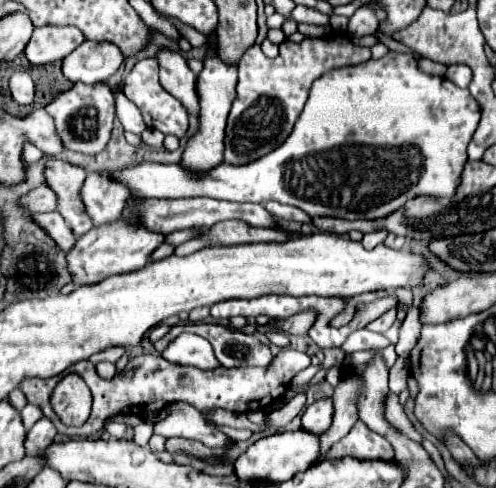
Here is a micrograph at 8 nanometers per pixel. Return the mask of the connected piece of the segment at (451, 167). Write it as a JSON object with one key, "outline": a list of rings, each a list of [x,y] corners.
{"outline":[[[390,51],[388,55],[384,55],[382,59],[368,59],[364,63],[358,65],[350,65],[350,67],[342,67],[342,69],[334,69],[326,75],[322,75],[318,81],[312,83],[310,87],[310,95],[306,101],[304,111],[300,113],[294,131],[290,133],[290,137],[278,147],[274,149],[270,155],[264,155],[262,159],[256,159],[254,163],[248,163],[246,167],[236,167],[236,165],[228,165],[222,163],[218,167],[214,167],[212,171],[204,173],[204,175],[194,175],[188,173],[186,169],[182,169],[180,165],[160,165],[160,163],[140,163],[122,171],[114,171],[110,173],[114,179],[126,183],[130,187],[132,193],[138,193],[146,199],[180,199],[180,197],[214,197],[214,199],[226,199],[226,201],[252,201],[252,203],[264,203],[264,201],[278,201],[284,205],[294,205],[298,209],[302,209],[306,215],[316,217],[316,215],[330,215],[330,217],[342,217],[342,219],[384,219],[386,215],[394,213],[398,207],[402,207],[406,201],[420,197],[420,195],[432,195],[432,197],[450,197],[454,195],[454,191],[458,189],[460,177],[462,177],[462,167],[468,161],[466,149],[468,143],[476,131],[476,125],[480,121],[480,107],[478,103],[472,99],[472,95],[468,93],[468,89],[458,89],[454,83],[450,83],[444,77],[432,77],[426,75],[422,71],[418,71],[416,67],[416,59],[412,55],[404,55],[404,53],[394,53]]]}

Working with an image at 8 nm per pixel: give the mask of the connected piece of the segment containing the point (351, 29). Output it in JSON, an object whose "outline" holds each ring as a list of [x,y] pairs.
{"outline":[[[360,7],[352,17],[348,25],[348,33],[354,37],[364,37],[364,35],[374,35],[374,29],[378,27],[378,19],[374,17],[372,9]]]}

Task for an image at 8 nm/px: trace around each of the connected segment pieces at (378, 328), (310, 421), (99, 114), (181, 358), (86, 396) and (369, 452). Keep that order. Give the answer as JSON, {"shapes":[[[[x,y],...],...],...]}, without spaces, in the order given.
{"shapes":[[[[392,307],[390,311],[386,311],[386,313],[380,315],[378,319],[374,319],[370,325],[366,325],[366,329],[368,329],[368,331],[376,331],[376,333],[386,333],[386,331],[392,327],[394,321],[396,321],[396,309]]],[[[320,399],[312,403],[304,413],[302,413],[302,427],[304,431],[326,431],[332,423],[332,399]]],[[[74,83],[72,89],[60,93],[44,109],[54,117],[64,149],[94,155],[106,147],[112,131],[112,121],[114,121],[114,97],[108,83],[96,83],[96,85]]],[[[182,333],[180,337],[176,337],[162,351],[162,357],[172,361],[172,363],[194,365],[194,367],[202,367],[202,369],[220,367],[210,343],[206,339],[194,335],[194,333]]],[[[68,373],[54,389],[54,395],[50,397],[50,405],[54,407],[54,413],[60,417],[64,425],[82,425],[90,415],[92,395],[86,387],[84,379],[78,373]]],[[[358,421],[350,433],[328,451],[328,455],[330,459],[342,459],[346,455],[354,455],[356,459],[394,459],[394,449],[382,435]]]]}

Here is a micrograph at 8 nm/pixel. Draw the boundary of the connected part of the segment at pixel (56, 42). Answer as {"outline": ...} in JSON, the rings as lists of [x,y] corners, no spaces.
{"outline":[[[36,27],[26,45],[26,57],[32,65],[46,65],[64,59],[84,41],[76,27]]]}

